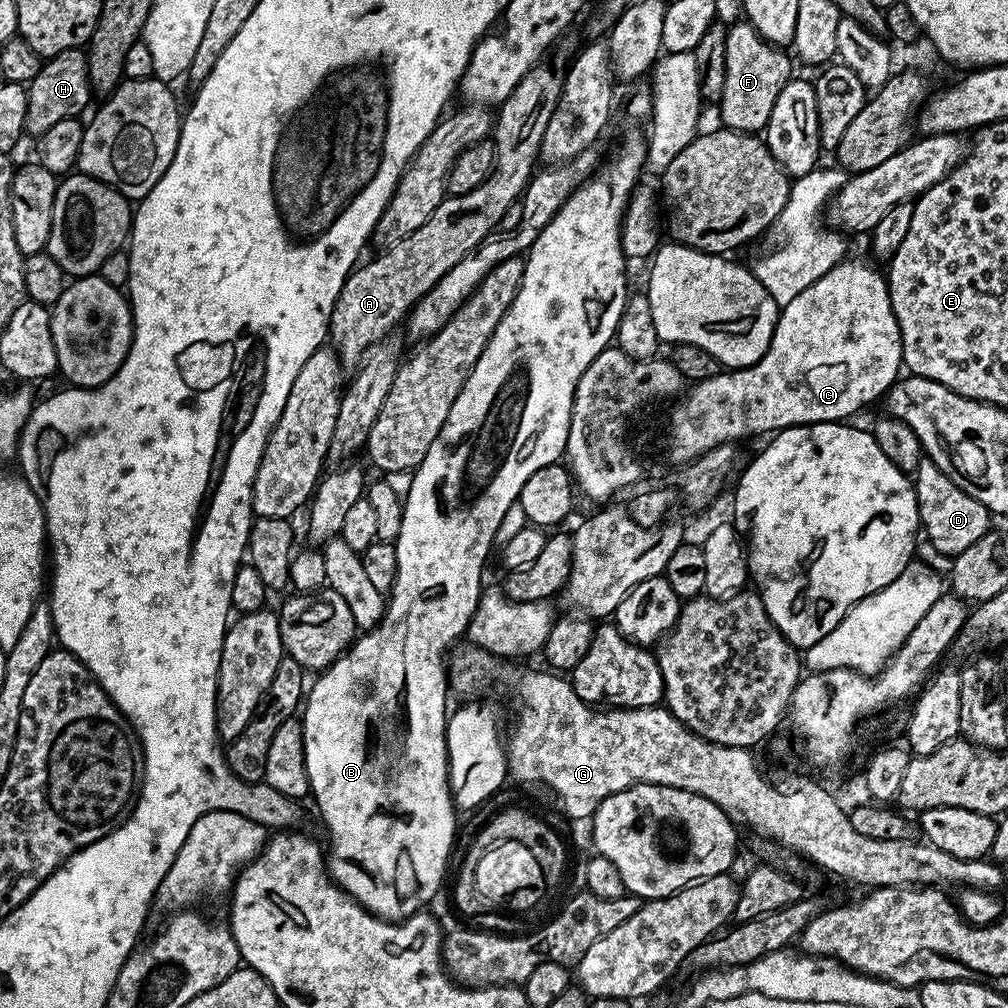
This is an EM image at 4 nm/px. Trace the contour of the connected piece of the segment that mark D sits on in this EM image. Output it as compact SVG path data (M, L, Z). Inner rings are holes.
M921 459L914 473L914 487L923 535L928 535L929 542L947 558L954 558L962 554L962 550L974 546L974 542L978 542L978 538L982 538L993 527L994 516L988 507L942 474L932 460Z

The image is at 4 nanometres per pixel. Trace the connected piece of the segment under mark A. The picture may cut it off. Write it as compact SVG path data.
M549 62L535 64L522 82L514 86L510 98L499 105L494 118L494 143L496 146L496 167L478 187L470 190L470 194L448 196L432 214L408 237L394 245L385 247L381 256L373 258L369 264L361 263L353 268L346 278L342 290L338 294L338 302L334 302L332 322L330 325L330 344L340 357L341 365L352 370L363 361L364 355L376 343L393 331L396 323L403 321L424 295L450 270L457 266L466 255L479 247L487 236L497 231L502 214L510 205L519 201L538 168L542 138L546 134L546 126L550 126L550 118L554 114L554 106L558 106L558 98L564 89L565 73L560 72Z

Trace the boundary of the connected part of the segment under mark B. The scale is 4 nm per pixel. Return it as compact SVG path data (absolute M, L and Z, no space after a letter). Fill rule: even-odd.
M642 135L628 137L612 156L608 165L603 165L599 174L592 176L580 187L569 194L569 198L553 220L542 229L533 246L526 252L524 260L524 277L518 286L518 294L514 302L502 314L486 350L474 362L472 372L466 378L462 390L458 390L458 398L454 398L454 406L450 406L450 414L446 414L446 422L434 438L430 450L426 450L426 458L411 473L412 481L408 484L408 496L403 497L404 513L402 514L402 530L398 530L395 538L396 545L396 577L391 592L386 596L384 616L375 628L367 629L363 634L357 635L352 641L351 648L343 652L331 666L324 669L311 681L306 692L306 699L302 704L302 723L304 726L304 753L306 754L306 774L311 799L316 799L320 807L320 816L328 827L328 836L332 839L332 849L327 849L326 863L328 874L336 881L338 887L352 895L365 910L380 916L384 920L405 920L415 912L427 909L428 903L436 896L440 883L444 880L444 871L448 868L448 855L452 852L452 843L456 840L456 815L458 809L452 803L452 791L448 785L448 747L444 729L448 727L448 696L450 685L448 683L448 670L446 657L450 649L457 643L456 639L463 637L468 631L468 624L475 614L479 604L481 589L486 584L484 578L484 563L488 555L494 550L493 540L495 531L502 523L512 503L519 501L522 486L530 479L530 474L542 470L542 466L557 463L565 455L564 447L568 441L570 430L570 414L574 402L574 390L586 374L586 366L602 354L602 350L613 343L616 327L622 318L622 310L626 306L630 295L628 276L624 273L626 257L623 244L620 241L620 229L623 226L624 212L627 210L628 200L638 187L639 176L644 169L646 140Z

